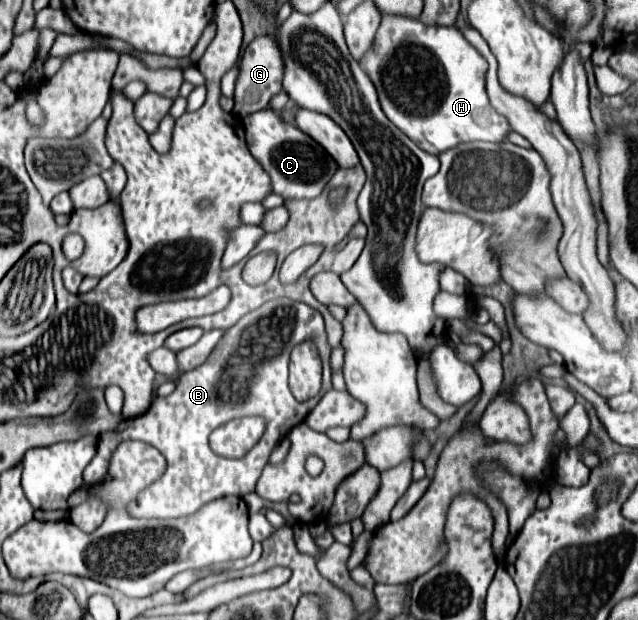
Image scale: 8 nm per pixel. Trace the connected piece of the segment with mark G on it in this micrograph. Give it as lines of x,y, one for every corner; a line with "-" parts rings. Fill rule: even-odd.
260,36
248,44
238,64
238,78
234,90
234,114
244,118
246,114
264,110
274,94
282,90
282,54
274,36

